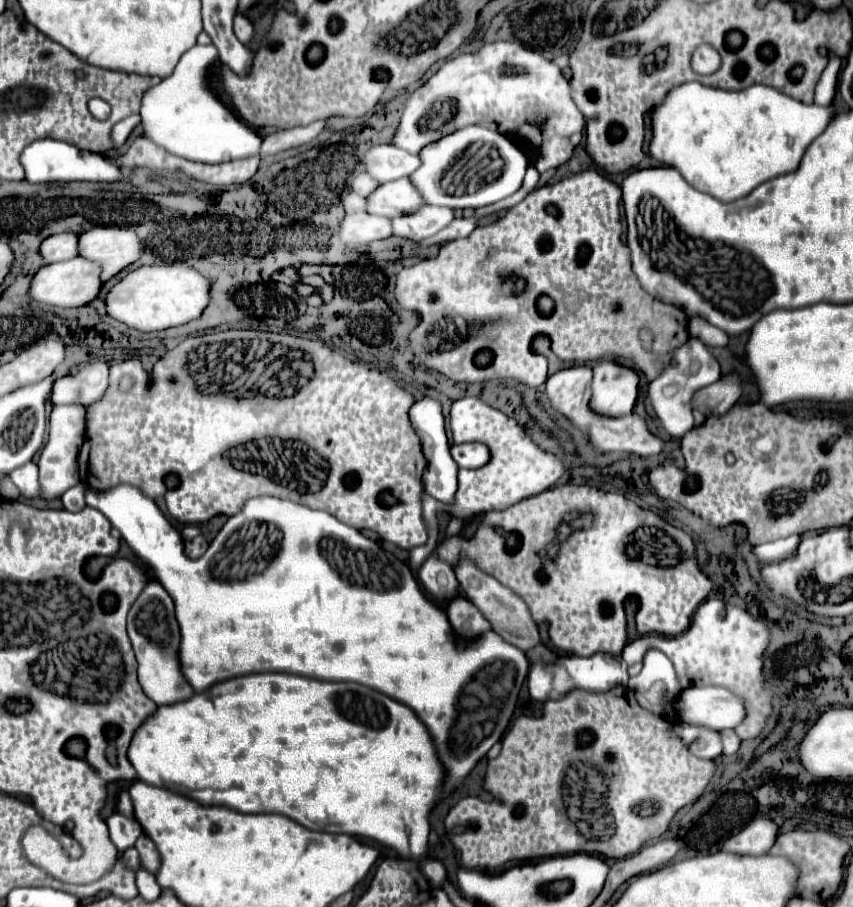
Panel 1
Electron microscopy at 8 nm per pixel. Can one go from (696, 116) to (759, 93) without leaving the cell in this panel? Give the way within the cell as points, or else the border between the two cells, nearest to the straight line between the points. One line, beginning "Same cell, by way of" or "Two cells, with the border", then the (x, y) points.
Same cell, by way of (701, 119), (732, 108)

